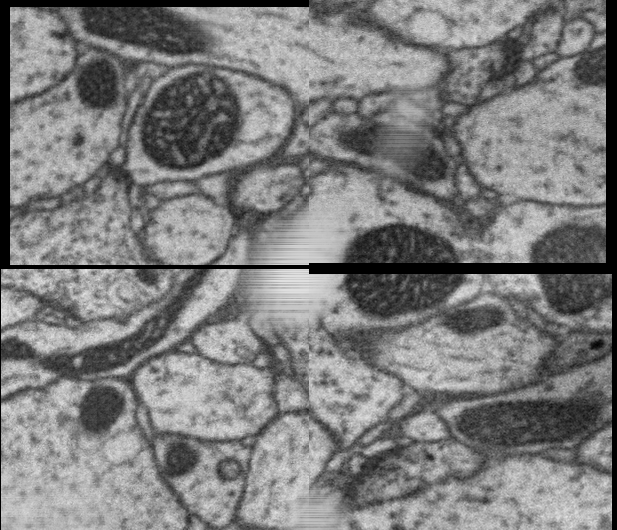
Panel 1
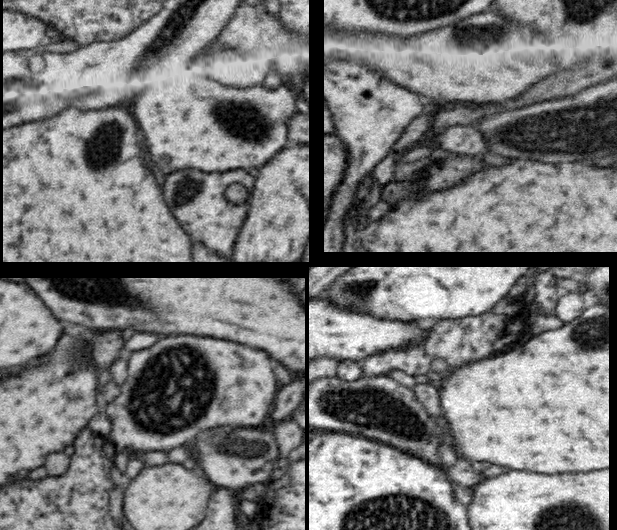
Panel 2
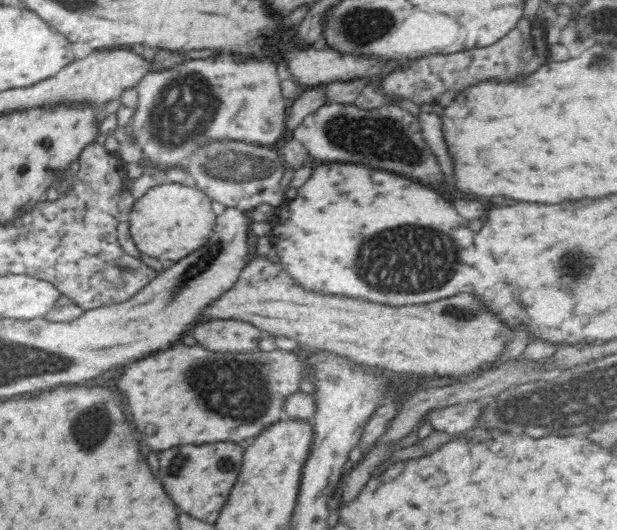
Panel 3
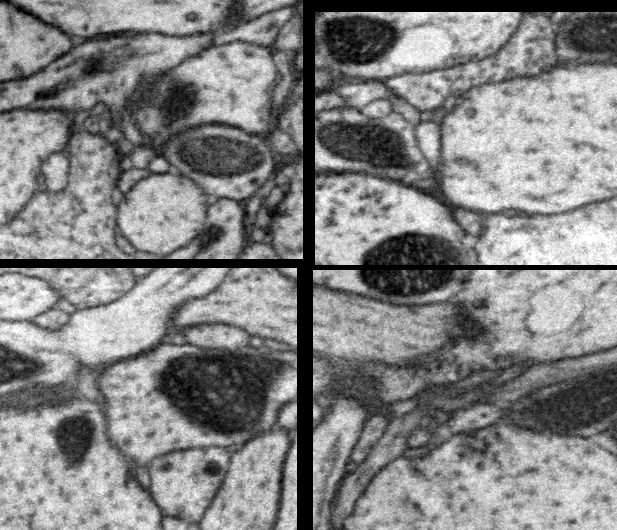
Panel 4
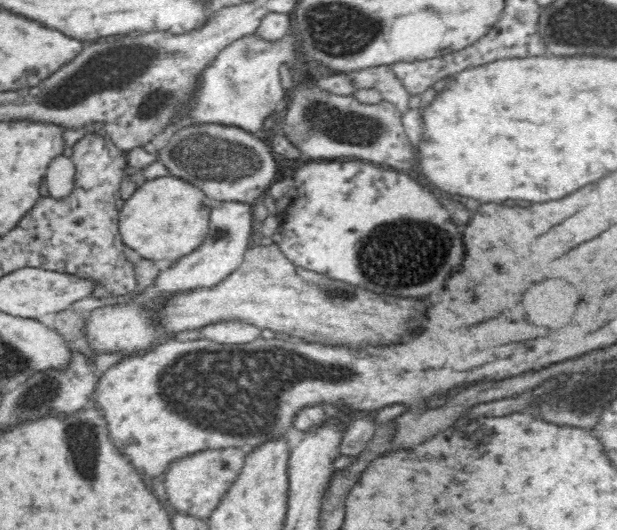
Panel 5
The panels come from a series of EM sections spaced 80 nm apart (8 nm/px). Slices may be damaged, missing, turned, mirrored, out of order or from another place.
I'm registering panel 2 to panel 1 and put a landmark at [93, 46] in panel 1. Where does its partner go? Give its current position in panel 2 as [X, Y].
[73, 317]

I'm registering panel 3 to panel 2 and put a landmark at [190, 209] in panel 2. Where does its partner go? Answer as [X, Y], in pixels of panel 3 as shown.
[182, 479]

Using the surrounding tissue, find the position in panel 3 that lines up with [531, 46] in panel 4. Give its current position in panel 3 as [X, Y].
[525, 35]

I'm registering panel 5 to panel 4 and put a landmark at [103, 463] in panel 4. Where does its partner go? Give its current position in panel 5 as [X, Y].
[115, 461]

